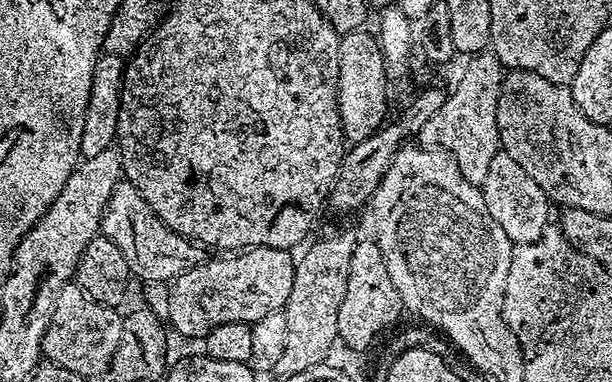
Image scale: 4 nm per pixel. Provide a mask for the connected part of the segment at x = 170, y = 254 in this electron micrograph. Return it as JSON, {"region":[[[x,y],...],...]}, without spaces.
{"region":[[[121,180],[101,217],[100,232],[115,247],[119,247],[123,259],[127,259],[127,267],[134,278],[141,281],[165,281],[172,283],[179,275],[194,269],[202,260],[203,249],[196,241],[188,241],[183,235],[171,231],[151,207],[137,194],[131,183]]]}

